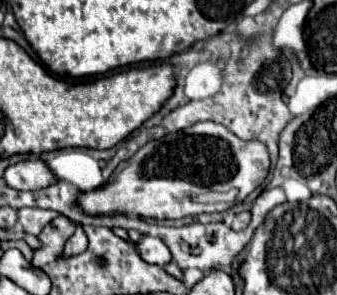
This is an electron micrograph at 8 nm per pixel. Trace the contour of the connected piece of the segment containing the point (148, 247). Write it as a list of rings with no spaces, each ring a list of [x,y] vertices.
[[[143,236],[143,240],[137,244],[139,248],[139,256],[149,262],[149,264],[157,264],[157,266],[165,266],[171,262],[171,254],[169,248],[153,236]]]

